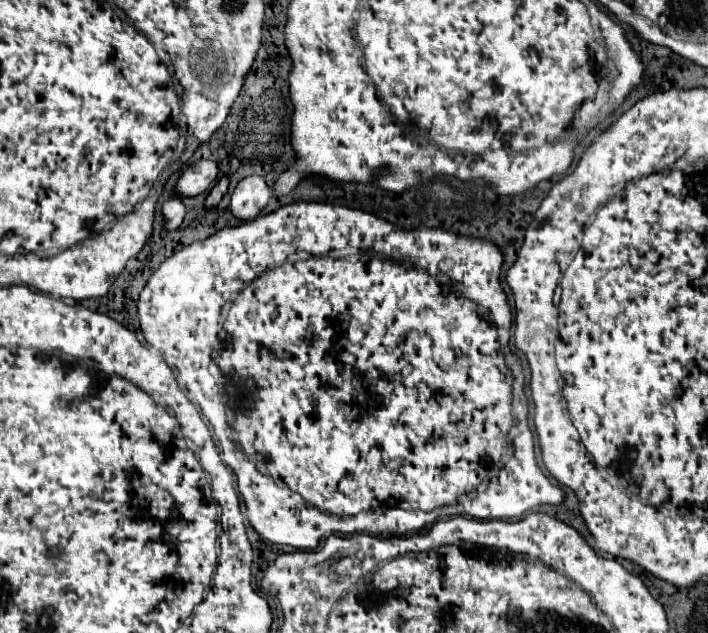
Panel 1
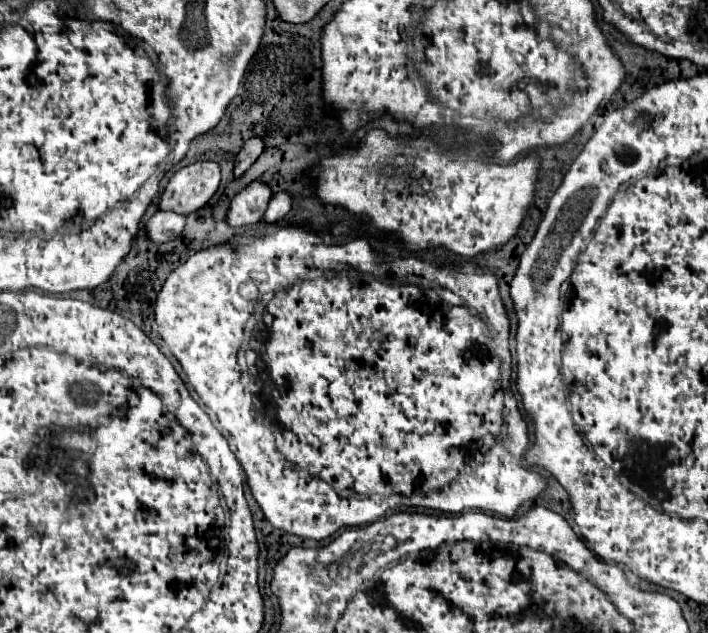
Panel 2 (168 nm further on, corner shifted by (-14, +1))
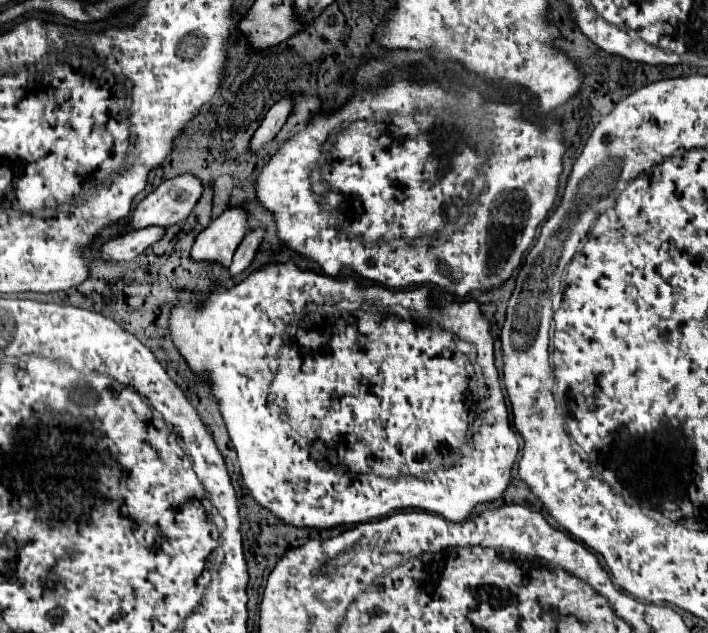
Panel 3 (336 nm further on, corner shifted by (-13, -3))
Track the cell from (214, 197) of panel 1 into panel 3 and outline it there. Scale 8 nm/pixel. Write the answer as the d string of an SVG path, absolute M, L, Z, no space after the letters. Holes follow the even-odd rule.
M285 96L281 98L275 106L271 106L271 110L267 112L267 116L263 118L257 134L253 136L253 142L251 142L251 148L253 150L259 150L261 146L265 146L267 142L271 142L271 138L281 130L281 126L285 124L289 112L291 112L291 96Z

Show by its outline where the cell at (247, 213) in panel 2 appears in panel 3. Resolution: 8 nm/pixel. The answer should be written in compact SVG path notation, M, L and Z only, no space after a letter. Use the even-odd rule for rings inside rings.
M225 210L195 240L189 258L193 262L217 262L229 266L235 248L247 232L247 212Z

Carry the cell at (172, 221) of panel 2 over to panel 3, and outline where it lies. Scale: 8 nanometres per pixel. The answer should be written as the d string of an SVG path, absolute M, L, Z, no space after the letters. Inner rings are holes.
M151 226L145 230L133 230L125 236L111 238L101 246L101 258L107 262L121 262L121 260L133 260L139 256L147 246L157 242L165 234L163 228Z

